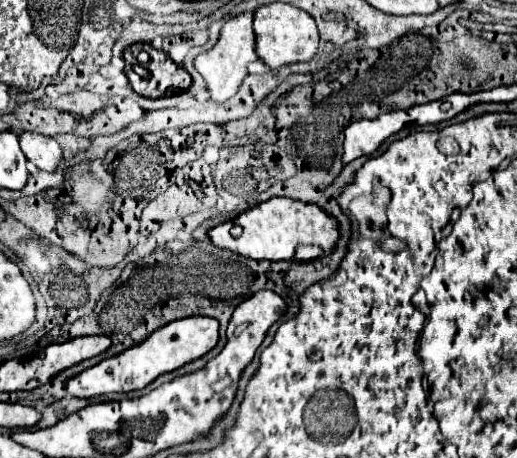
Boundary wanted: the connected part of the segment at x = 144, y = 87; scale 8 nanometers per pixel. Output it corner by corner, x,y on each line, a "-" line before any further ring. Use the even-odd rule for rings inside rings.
134,44
126,48
124,52
126,60
126,76
132,84
132,88
146,98
162,98
162,96
174,96
180,92
186,92
192,84
192,76
178,66
164,50
156,50
150,44
-
148,52
150,60
146,62
146,68
152,72
150,80
142,80
132,66
138,62
138,54

